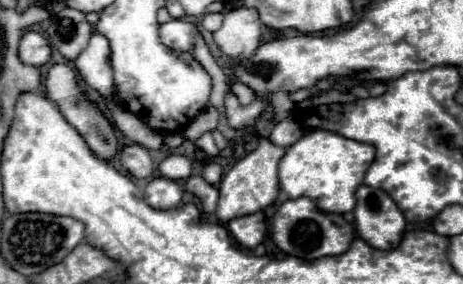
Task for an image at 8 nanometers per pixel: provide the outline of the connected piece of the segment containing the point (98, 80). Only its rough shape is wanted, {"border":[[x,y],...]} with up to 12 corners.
{"border":[[93,33],[75,59],[83,81],[113,95],[111,47]]}

